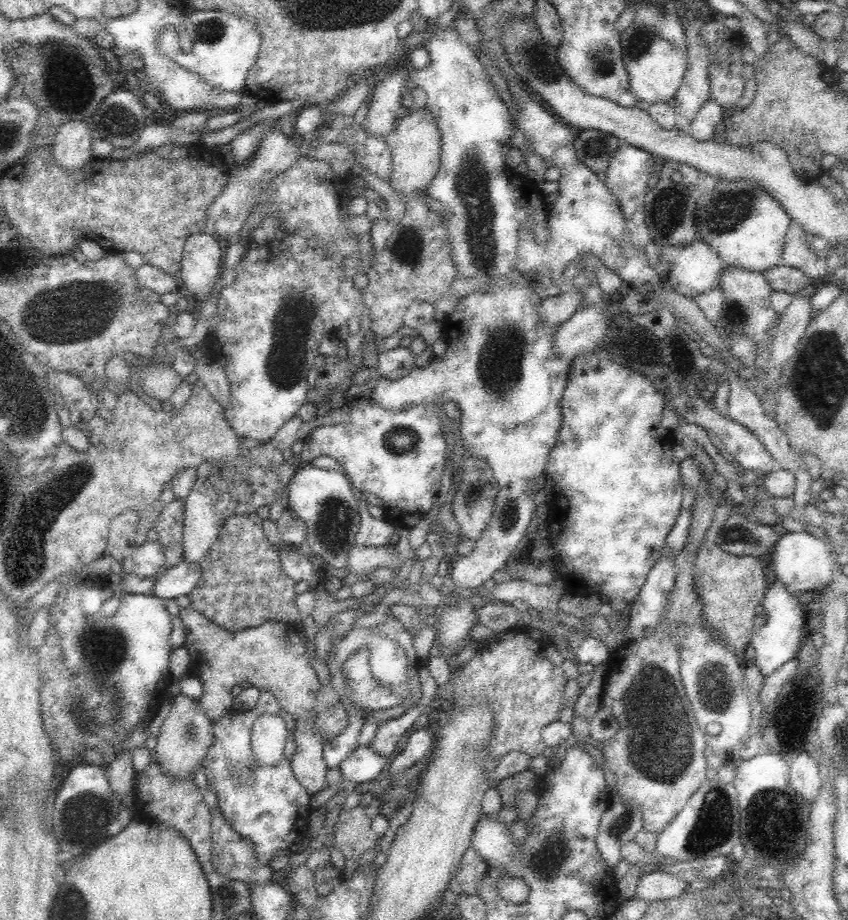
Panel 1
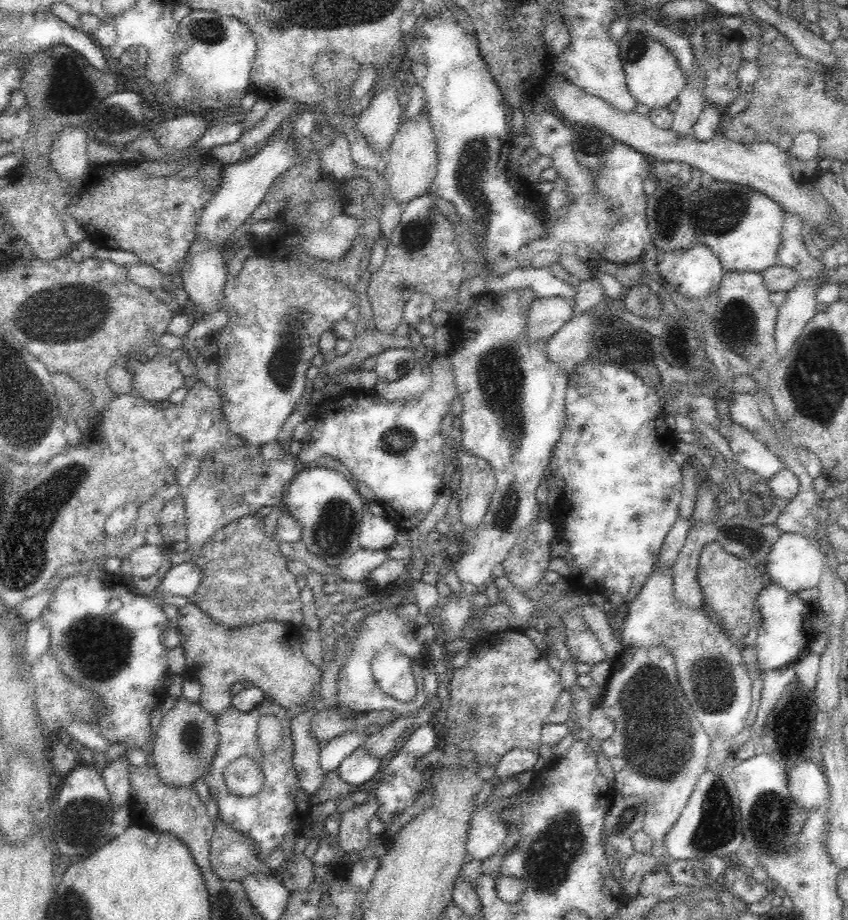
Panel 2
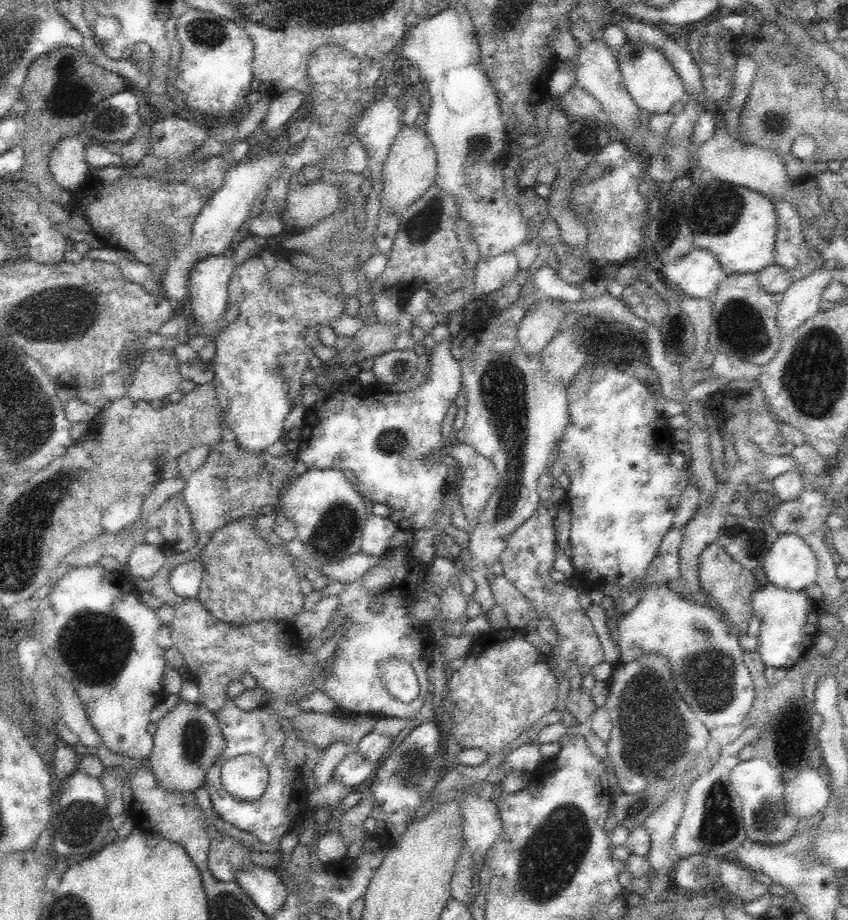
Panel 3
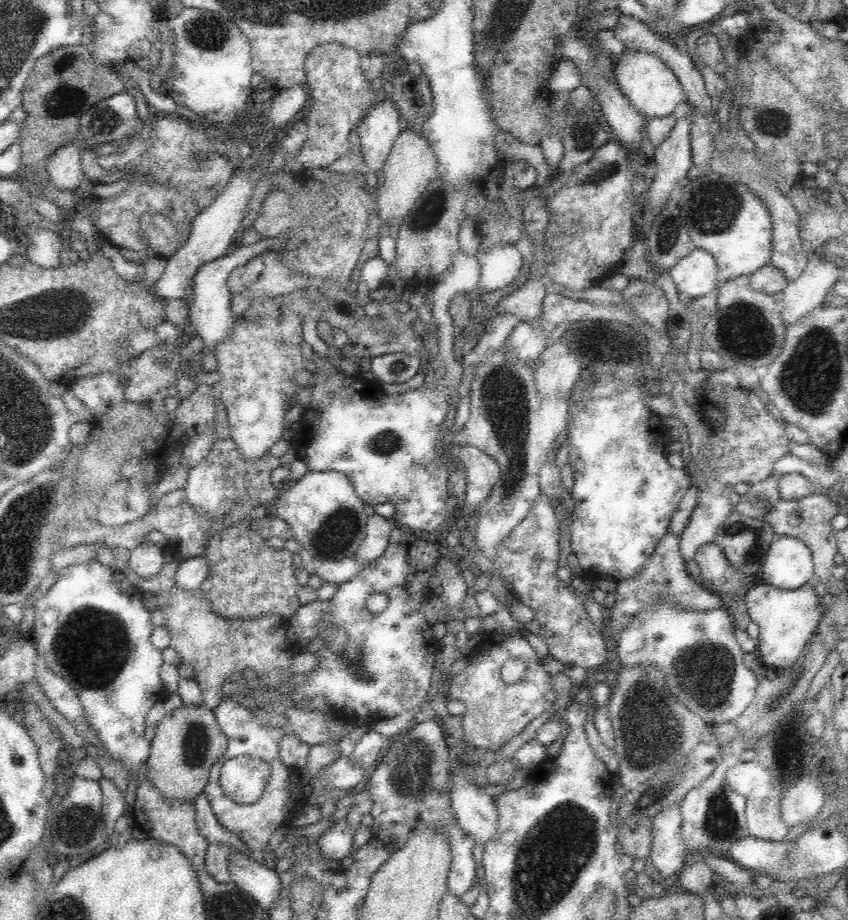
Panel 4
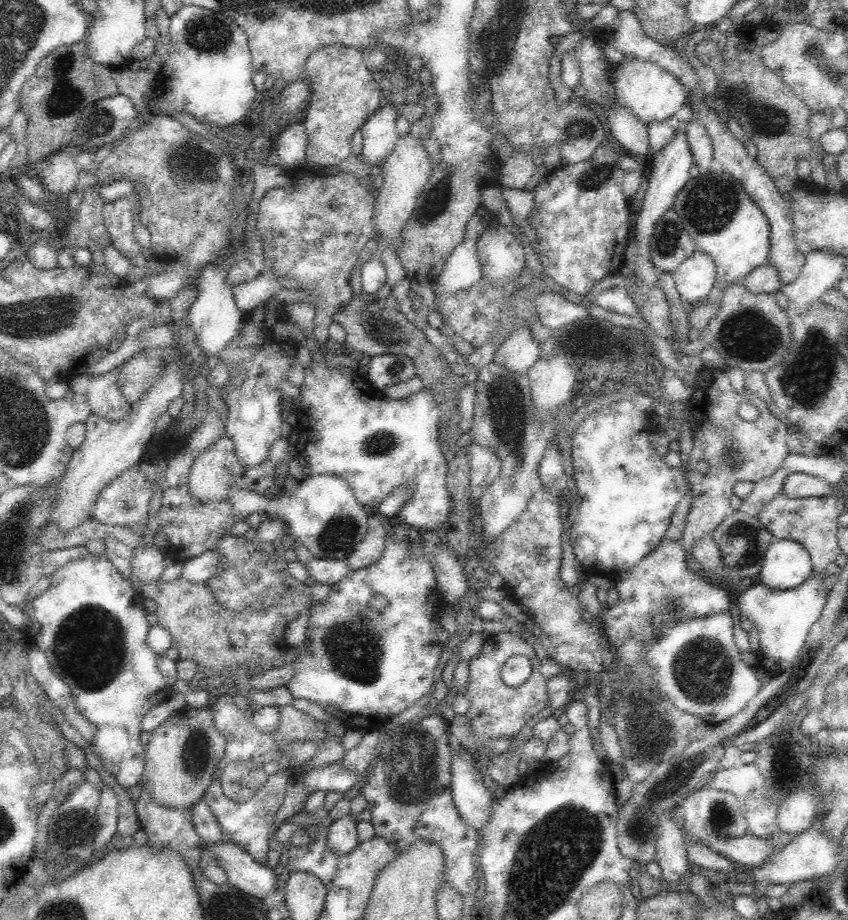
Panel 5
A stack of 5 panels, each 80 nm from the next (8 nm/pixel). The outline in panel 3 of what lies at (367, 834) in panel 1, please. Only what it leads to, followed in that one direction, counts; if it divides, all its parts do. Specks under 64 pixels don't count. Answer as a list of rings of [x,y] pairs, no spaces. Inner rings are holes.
[[[364,790],[361,794],[360,801],[353,807],[346,810],[342,818],[338,821],[338,830],[344,837],[346,846],[350,846],[356,838],[364,834],[364,820],[371,816],[374,806],[374,797],[372,791]]]

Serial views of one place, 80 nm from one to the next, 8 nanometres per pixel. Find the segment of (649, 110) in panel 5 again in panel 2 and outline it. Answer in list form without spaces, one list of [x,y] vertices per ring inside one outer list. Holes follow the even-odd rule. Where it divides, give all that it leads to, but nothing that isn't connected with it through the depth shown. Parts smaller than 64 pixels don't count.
[[[628,31],[618,42],[619,55],[624,69],[625,81],[637,104],[650,108],[667,107],[683,91],[688,77],[680,69],[680,63],[664,44],[646,33]]]

